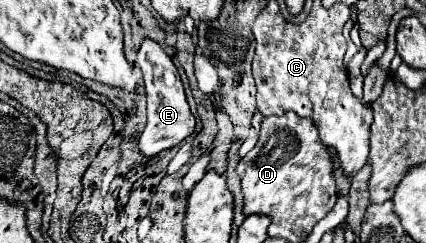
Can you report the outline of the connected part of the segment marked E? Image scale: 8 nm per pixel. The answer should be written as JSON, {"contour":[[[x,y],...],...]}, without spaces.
{"contour":[[[145,39],[137,51],[137,63],[143,71],[145,91],[147,91],[147,127],[139,137],[139,149],[147,157],[155,157],[157,153],[175,147],[183,139],[187,139],[195,131],[195,117],[185,99],[185,89],[177,67],[165,49],[153,39]]]}

